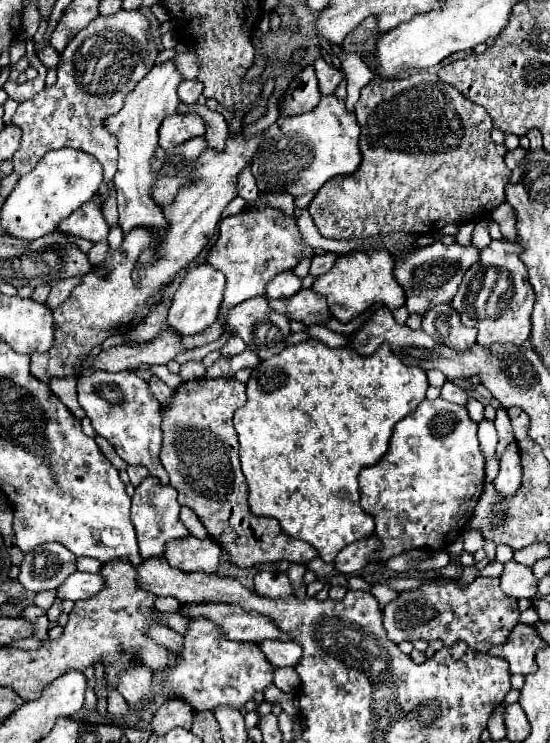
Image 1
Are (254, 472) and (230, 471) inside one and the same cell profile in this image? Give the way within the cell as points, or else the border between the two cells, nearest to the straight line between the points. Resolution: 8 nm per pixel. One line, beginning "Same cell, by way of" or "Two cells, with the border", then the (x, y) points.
Two cells, with the border (233, 417), (233, 424), (239, 437), (241, 470), (246, 478), (249, 489), (247, 500), (250, 511), (254, 515), (271, 517), (279, 521)

